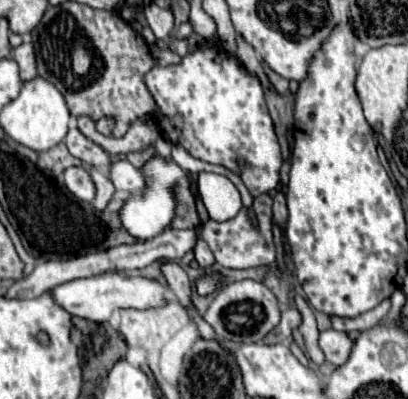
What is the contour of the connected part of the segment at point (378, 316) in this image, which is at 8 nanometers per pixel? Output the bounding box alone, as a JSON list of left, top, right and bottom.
[330,299,390,331]

